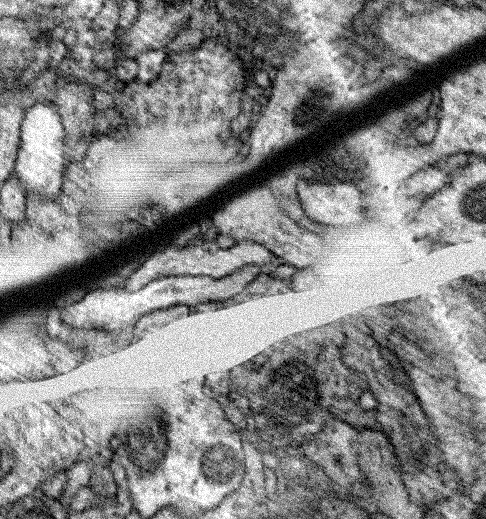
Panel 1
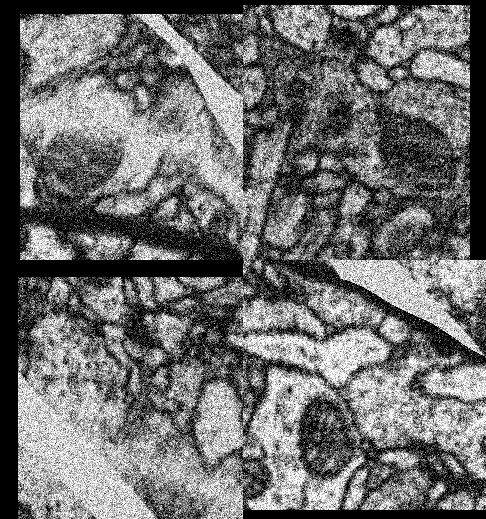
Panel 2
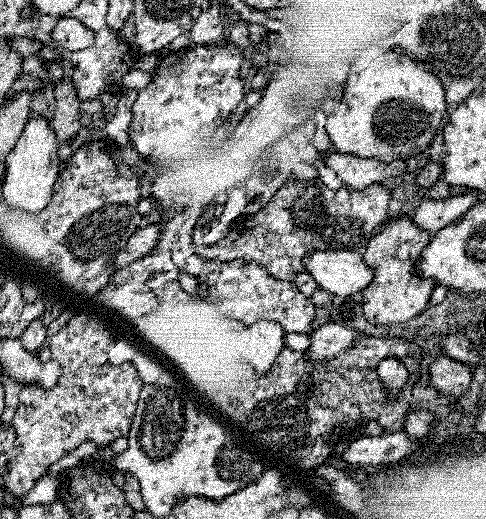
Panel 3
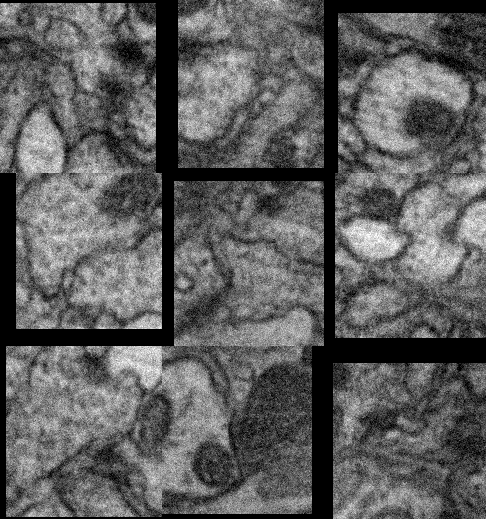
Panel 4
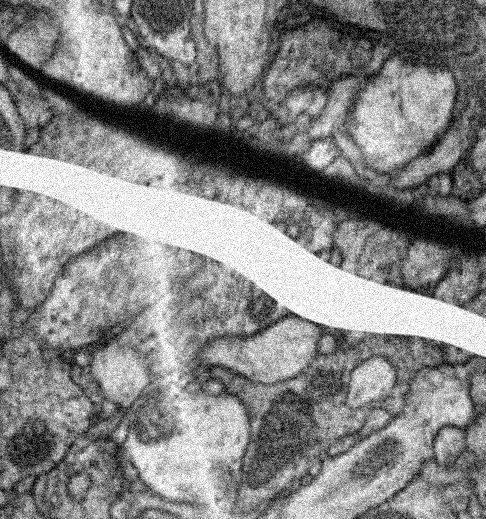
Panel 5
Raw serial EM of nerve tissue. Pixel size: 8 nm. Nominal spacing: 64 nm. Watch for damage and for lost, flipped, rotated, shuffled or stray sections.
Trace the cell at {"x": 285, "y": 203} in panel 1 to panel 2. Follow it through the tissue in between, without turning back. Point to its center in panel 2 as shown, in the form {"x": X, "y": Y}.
{"x": 387, "y": 15}

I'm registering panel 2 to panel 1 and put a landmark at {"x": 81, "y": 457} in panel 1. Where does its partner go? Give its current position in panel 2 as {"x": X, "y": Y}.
{"x": 406, "y": 447}

